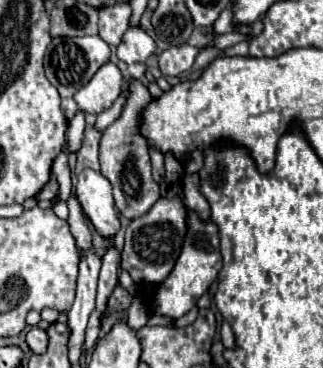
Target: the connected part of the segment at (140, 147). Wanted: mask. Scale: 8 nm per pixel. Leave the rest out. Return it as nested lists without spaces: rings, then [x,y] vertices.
[[[136,78],[126,80],[126,90],[128,90],[128,96],[126,96],[126,104],[122,108],[120,118],[102,132],[98,158],[100,158],[100,168],[102,168],[100,172],[112,184],[112,194],[114,194],[118,212],[134,220],[134,218],[144,216],[154,206],[154,202],[160,198],[160,186],[152,178],[148,140],[142,134],[142,112],[152,102],[152,96],[148,88]]]

